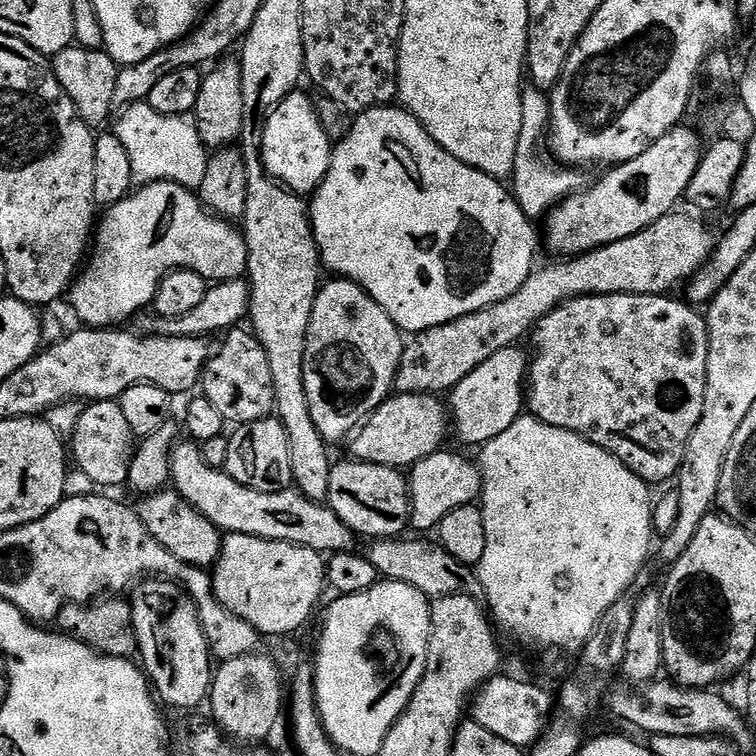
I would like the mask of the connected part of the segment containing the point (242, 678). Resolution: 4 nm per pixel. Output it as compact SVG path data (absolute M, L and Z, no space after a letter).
M259 651L247 656L230 658L215 669L212 678L210 705L217 728L229 741L244 746L256 746L271 734L280 720L280 711L286 708L286 676L268 656L260 656Z

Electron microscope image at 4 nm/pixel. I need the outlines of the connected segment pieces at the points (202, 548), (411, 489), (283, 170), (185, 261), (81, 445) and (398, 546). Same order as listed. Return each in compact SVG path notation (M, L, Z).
M161 490L151 492L149 496L141 496L135 509L142 526L146 526L146 530L150 530L150 534L154 534L154 538L158 538L158 542L162 542L162 546L166 546L166 550L178 558L178 562L205 570L215 565L222 543L220 529L210 522L210 518L194 510L190 502L182 499L175 490Z
M441 450L422 458L413 464L407 473L408 493L410 494L411 527L417 528L417 533L431 533L450 514L450 510L458 510L458 506L475 504L484 490L484 479L480 477L480 469L464 456L456 452Z
M297 90L288 95L264 123L264 135L260 137L260 161L268 175L288 191L311 194L326 178L333 147L333 141L328 139L318 118L313 97L308 97L303 90Z
M154 181L152 184L146 184L137 187L135 190L128 193L126 198L122 198L118 203L111 205L107 209L108 212L99 217L98 223L94 228L94 243L90 248L90 255L86 260L86 267L77 275L76 279L72 282L72 287L67 293L66 300L72 303L72 312L80 319L81 325L90 328L111 328L113 326L120 326L123 320L128 320L139 317L144 308L153 303L156 298L156 291L162 282L162 278L166 274L170 274L179 268L186 270L194 270L198 274L202 274L202 278L209 282L219 282L222 280L239 280L247 273L248 270L248 255L246 254L246 242L244 241L244 233L235 223L229 222L214 212L208 211L203 204L200 203L200 197L193 189L183 188L182 185L176 184L174 181Z
M113 400L89 403L70 437L70 452L75 467L77 464L90 481L100 486L122 486L127 483L133 446L134 437L127 419L119 401Z
M385 538L383 540L372 540L369 548L366 549L366 555L369 562L374 566L377 577L393 580L394 582L406 582L414 586L414 590L422 590L430 598L439 598L442 596L475 596L483 597L484 591L480 585L475 571L469 565L458 562L458 558L446 554L446 550L440 547L439 543L433 542L428 538L416 538L420 540L404 540L405 538Z

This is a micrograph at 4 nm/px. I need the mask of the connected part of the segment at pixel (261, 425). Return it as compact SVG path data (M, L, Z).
M265 418L249 424L241 424L233 432L236 433L231 433L228 441L230 454L226 454L224 463L229 476L236 479L242 486L250 486L259 492L287 492L293 487L290 470L290 442L286 438L286 430L279 418Z

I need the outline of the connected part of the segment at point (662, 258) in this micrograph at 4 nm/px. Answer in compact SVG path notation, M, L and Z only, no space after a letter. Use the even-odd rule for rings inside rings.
M673 210L668 215L658 218L658 222L654 222L650 226L646 226L646 230L638 230L638 234L630 234L630 238L622 238L622 242L610 242L610 246L602 246L595 248L592 252L587 252L581 256L574 256L571 258L561 259L559 262L552 262L549 268L537 267L526 278L526 282L522 282L522 286L518 290L514 290L514 294L510 294L510 298L506 298L502 302L498 302L494 306L486 306L482 310L478 310L474 314L466 314L462 318L458 318L454 322L446 322L442 326L434 326L425 332L415 333L405 343L404 353L400 359L400 365L396 371L396 383L394 385L397 393L409 392L410 394L416 393L429 393L429 394L448 394L452 389L458 386L458 382L462 382L462 378L466 378L466 374L470 374L473 370L478 370L478 366L482 366L482 362L486 362L486 358L498 354L498 350L506 350L507 348L519 345L520 339L527 337L532 329L536 327L536 323L542 318L546 318L546 314L550 314L550 310L554 310L559 304L563 304L565 300L573 300L579 296L605 296L606 294L638 294L639 296L666 296L675 293L675 288L683 289L692 277L698 274L698 270L702 270L702 266L712 257L712 249L716 247L717 237L712 236L712 232L703 224L700 219L695 215L687 216L686 213L680 212L681 210Z

